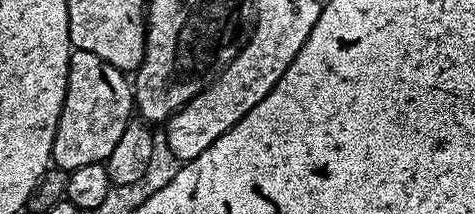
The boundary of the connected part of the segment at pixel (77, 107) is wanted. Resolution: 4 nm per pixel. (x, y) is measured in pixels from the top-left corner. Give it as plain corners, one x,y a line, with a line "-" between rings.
74,49
70,54
70,70
66,94
54,136
53,164
67,171
88,167
88,163
105,163
116,148
124,127
135,112
134,91
127,74
104,63
88,51

